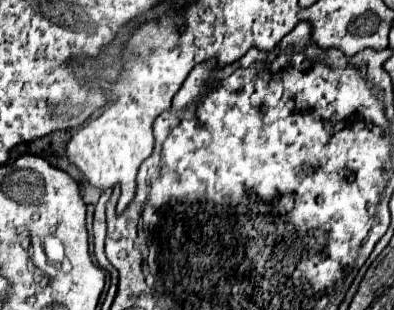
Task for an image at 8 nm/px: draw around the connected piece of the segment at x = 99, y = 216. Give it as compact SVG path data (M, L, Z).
M96 204L94 226L92 226L92 232L94 232L94 254L96 254L96 260L98 260L100 266L112 266L112 264L108 264L108 258L106 258L106 252L104 252L104 242L106 242L104 210L106 208L102 208L102 204Z

